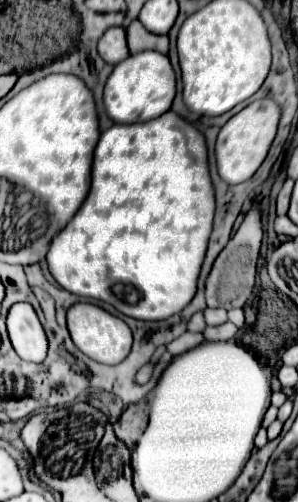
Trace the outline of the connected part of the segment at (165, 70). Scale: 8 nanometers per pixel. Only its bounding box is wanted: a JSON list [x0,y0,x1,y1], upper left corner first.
[104,50,176,124]

